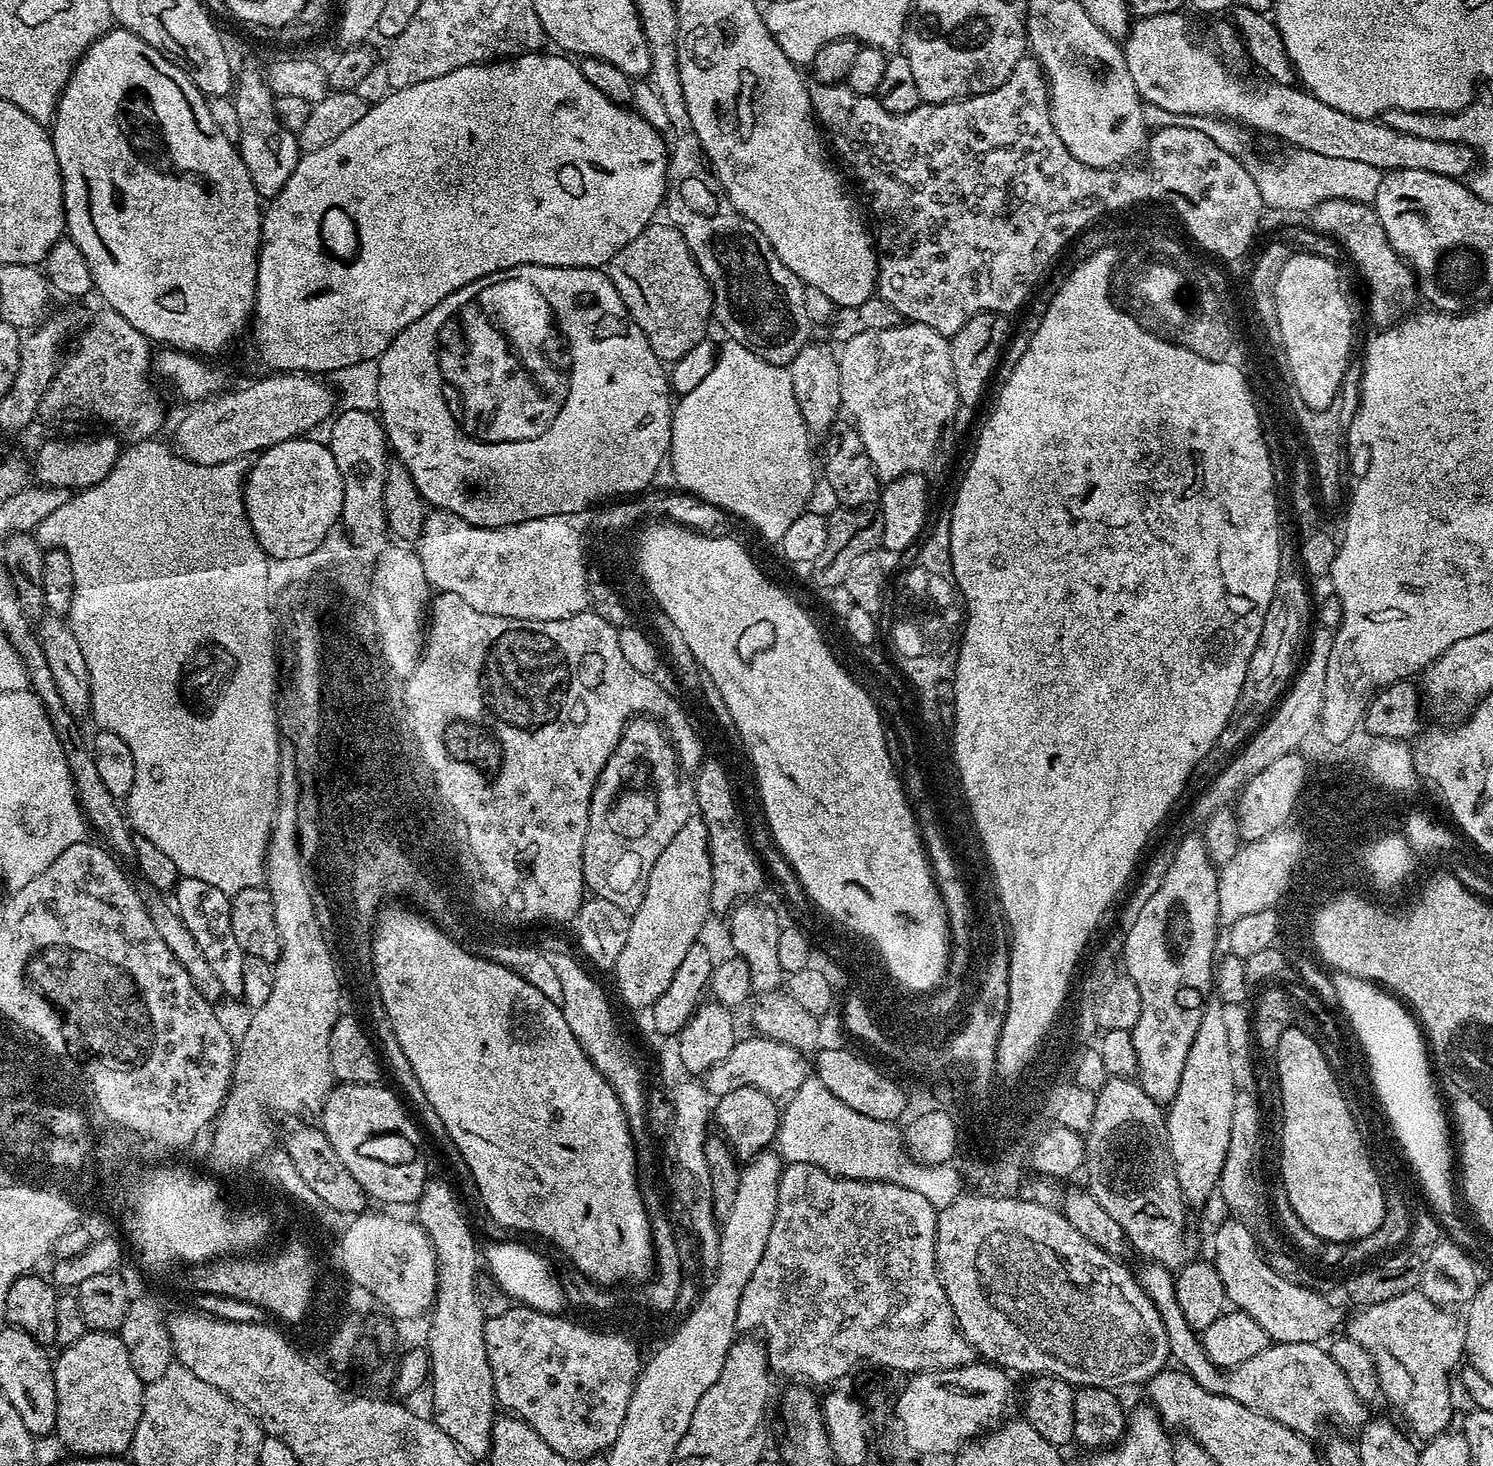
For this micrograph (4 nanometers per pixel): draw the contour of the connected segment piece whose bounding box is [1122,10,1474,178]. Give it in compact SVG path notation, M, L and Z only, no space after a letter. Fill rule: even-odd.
M1179 10L1154 17L1139 17L1129 27L1127 37L1123 41L1122 47L1130 78L1134 78L1134 86L1141 101L1147 102L1151 107L1170 110L1170 114L1182 114L1186 118L1196 116L1195 118L1219 118L1225 122L1235 122L1245 129L1254 128L1260 132L1269 132L1270 135L1285 140L1285 145L1310 150L1310 154L1326 154L1326 158L1347 158L1353 162L1367 162L1369 166L1384 172L1405 168L1460 178L1463 177L1463 172L1468 174L1473 171L1474 150L1469 144L1462 144L1458 140L1431 140L1425 136L1417 136L1414 132L1400 132L1376 118L1362 120L1342 114L1340 110L1334 110L1334 106L1326 106L1326 102L1314 98L1311 92L1305 92L1300 86L1278 84L1267 78L1250 82L1235 76L1215 51L1212 53L1206 45L1200 44L1199 38L1192 33L1191 22L1183 14L1184 12Z

